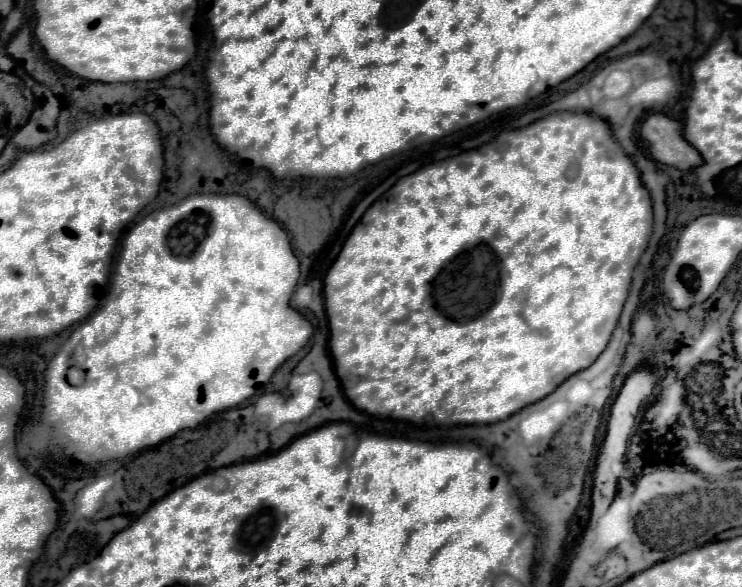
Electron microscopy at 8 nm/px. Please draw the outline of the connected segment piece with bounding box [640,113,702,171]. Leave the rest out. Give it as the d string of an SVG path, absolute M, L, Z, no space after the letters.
M652 113L640 127L642 139L650 145L650 153L656 161L678 169L694 169L702 165L700 153L684 139L682 125L664 113Z

